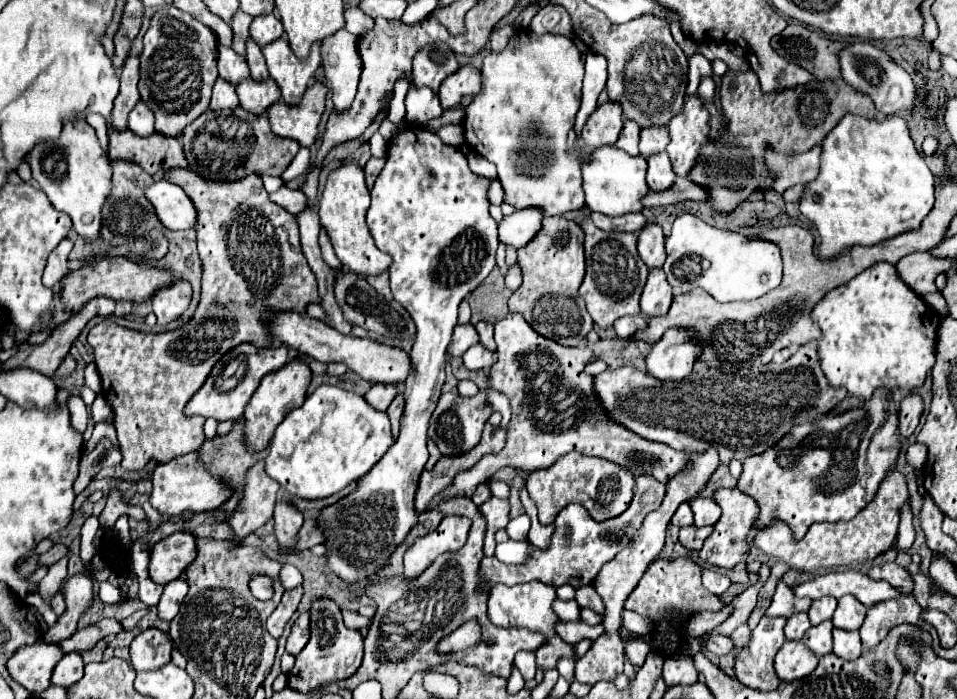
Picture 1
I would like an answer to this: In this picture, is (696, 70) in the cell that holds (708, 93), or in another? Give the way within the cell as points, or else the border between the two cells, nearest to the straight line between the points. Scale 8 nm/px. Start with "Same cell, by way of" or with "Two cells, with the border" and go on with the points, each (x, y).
Two cells, with the border (697, 94), (700, 79), (705, 76), (713, 77)

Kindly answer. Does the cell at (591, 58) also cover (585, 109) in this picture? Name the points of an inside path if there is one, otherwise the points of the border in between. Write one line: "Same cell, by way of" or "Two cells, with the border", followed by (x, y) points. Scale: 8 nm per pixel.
Same cell, by way of (590, 84)

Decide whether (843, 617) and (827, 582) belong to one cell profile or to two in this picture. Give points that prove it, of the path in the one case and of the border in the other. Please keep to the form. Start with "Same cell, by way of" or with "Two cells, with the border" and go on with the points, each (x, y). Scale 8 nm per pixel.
Two cells, with the border (838, 600), (840, 599), (840, 597), (844, 597), (844, 595), (853, 595), (854, 597), (856, 597), (856, 599), (859, 599), (868, 608)

